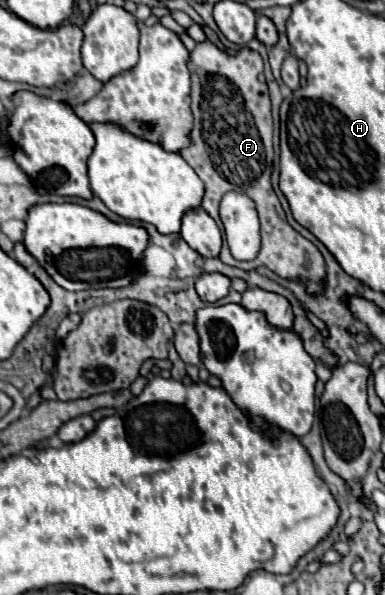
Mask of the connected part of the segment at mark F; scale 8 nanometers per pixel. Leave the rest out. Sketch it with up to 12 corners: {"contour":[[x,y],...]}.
{"contour":[[208,39],[190,51],[192,147],[202,207],[248,195],[260,253],[286,279],[324,287],[324,257],[270,185],[272,115],[262,57]]}

